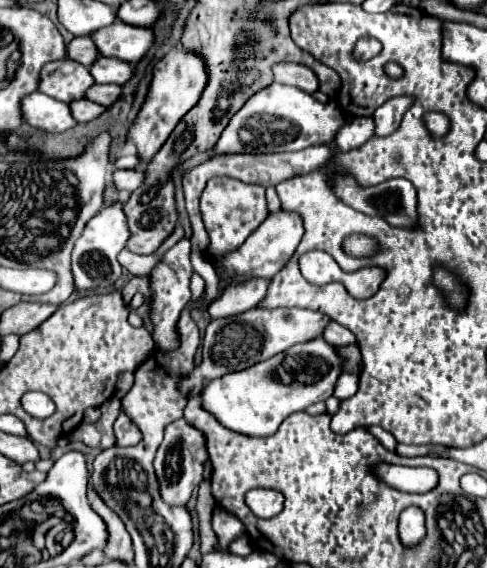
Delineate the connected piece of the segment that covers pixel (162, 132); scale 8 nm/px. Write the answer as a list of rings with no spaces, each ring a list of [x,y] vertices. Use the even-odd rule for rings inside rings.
[[[177,45],[153,67],[153,79],[149,83],[143,107],[137,113],[135,121],[131,123],[131,129],[127,135],[127,139],[137,147],[137,155],[141,159],[141,165],[135,167],[137,171],[141,171],[153,159],[153,155],[167,141],[167,137],[171,135],[175,125],[181,121],[181,117],[189,113],[193,105],[197,105],[207,85],[209,73],[205,71],[205,59],[199,59],[195,55],[197,53],[183,49],[183,45]]]

